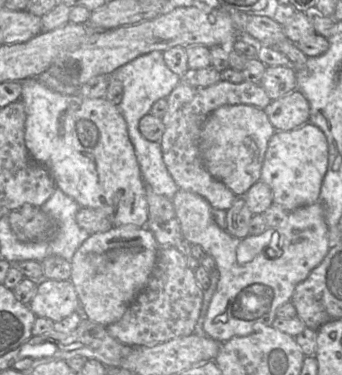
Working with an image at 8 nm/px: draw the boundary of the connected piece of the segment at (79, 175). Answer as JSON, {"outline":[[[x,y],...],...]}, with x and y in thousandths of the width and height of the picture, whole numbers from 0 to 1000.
{"outline":[[[105,208],[58,216],[73,301],[73,387],[88,413],[149,464],[161,493],[219,533],[237,555],[307,565],[330,605],[386,600],[427,605],[433,544],[424,488],[415,477],[371,331],[345,283],[310,261],[260,264],[228,253],[184,253],[120,227]]]}

